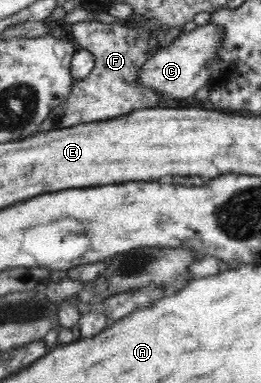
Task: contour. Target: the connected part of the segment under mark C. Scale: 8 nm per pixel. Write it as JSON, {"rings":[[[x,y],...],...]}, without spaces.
{"rings":[[[213,23],[198,26],[190,32],[183,31],[168,46],[160,48],[144,62],[137,73],[137,81],[146,89],[161,93],[164,98],[188,99],[194,96],[198,89],[207,85],[211,74],[209,65],[213,64],[217,58],[222,38],[223,31]]]}

